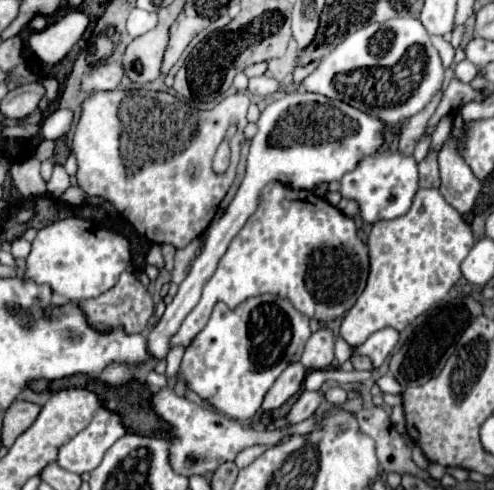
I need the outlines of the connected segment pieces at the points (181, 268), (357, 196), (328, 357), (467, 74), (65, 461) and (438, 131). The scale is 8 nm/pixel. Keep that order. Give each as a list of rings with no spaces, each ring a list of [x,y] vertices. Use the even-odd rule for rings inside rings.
[[[196,238],[194,242],[190,242],[186,248],[182,250],[176,250],[176,258],[174,258],[174,270],[172,270],[172,282],[180,284],[186,276],[188,276],[188,270],[190,270],[190,264],[192,260],[196,258],[196,250],[200,248],[200,240]]]
[[[378,150],[372,156],[364,156],[360,164],[344,174],[340,180],[340,194],[348,200],[354,200],[360,210],[360,218],[366,224],[376,224],[380,220],[394,220],[404,216],[410,210],[412,198],[418,192],[418,162],[414,156],[406,156],[402,152]]]
[[[318,328],[306,342],[300,362],[312,370],[324,370],[334,360],[334,334],[330,328]]]
[[[467,59],[454,66],[454,76],[461,82],[470,83],[478,74],[478,68]]]
[[[100,406],[92,422],[70,442],[60,446],[56,462],[58,466],[74,474],[92,472],[100,464],[104,452],[124,434],[126,430],[122,426],[120,416]]]
[[[446,114],[446,116],[440,118],[440,122],[436,124],[436,128],[432,132],[432,148],[434,150],[440,150],[444,140],[450,136],[450,130],[452,130],[452,116]]]

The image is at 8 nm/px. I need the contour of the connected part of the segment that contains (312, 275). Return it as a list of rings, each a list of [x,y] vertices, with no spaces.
[[[272,182],[264,188],[258,210],[230,242],[218,270],[206,282],[200,302],[186,316],[170,344],[188,346],[208,322],[216,302],[222,300],[230,308],[236,308],[250,296],[266,292],[288,298],[310,318],[320,322],[334,320],[354,306],[366,286],[366,278],[368,250],[358,238],[356,224],[334,206],[316,198],[316,194]]]

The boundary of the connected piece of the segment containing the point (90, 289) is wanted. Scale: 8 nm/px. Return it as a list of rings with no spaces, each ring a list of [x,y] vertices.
[[[72,216],[56,220],[38,232],[32,242],[32,252],[26,258],[24,278],[36,284],[48,284],[54,294],[64,296],[70,302],[82,302],[110,290],[128,264],[130,244],[126,236]]]

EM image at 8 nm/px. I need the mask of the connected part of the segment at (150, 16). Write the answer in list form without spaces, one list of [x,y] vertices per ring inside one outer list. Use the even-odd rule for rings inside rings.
[[[132,8],[130,18],[128,18],[128,34],[132,38],[136,38],[136,36],[152,30],[156,24],[158,24],[156,12],[148,12],[148,10],[142,10],[142,8]]]

